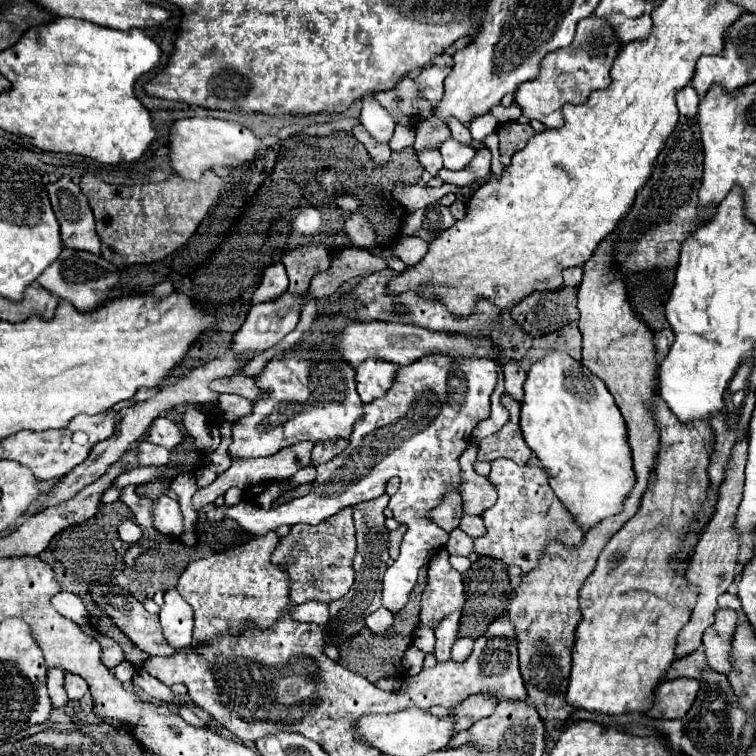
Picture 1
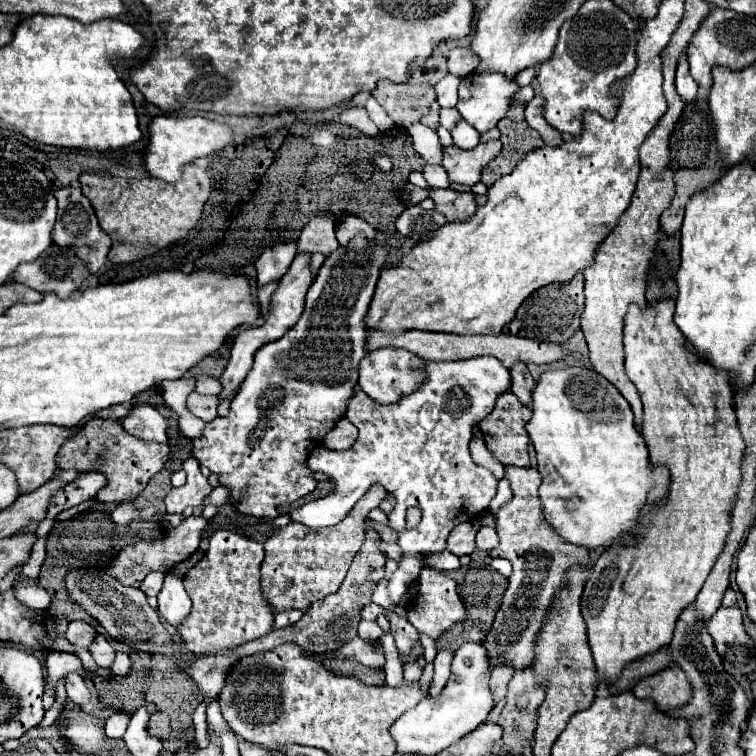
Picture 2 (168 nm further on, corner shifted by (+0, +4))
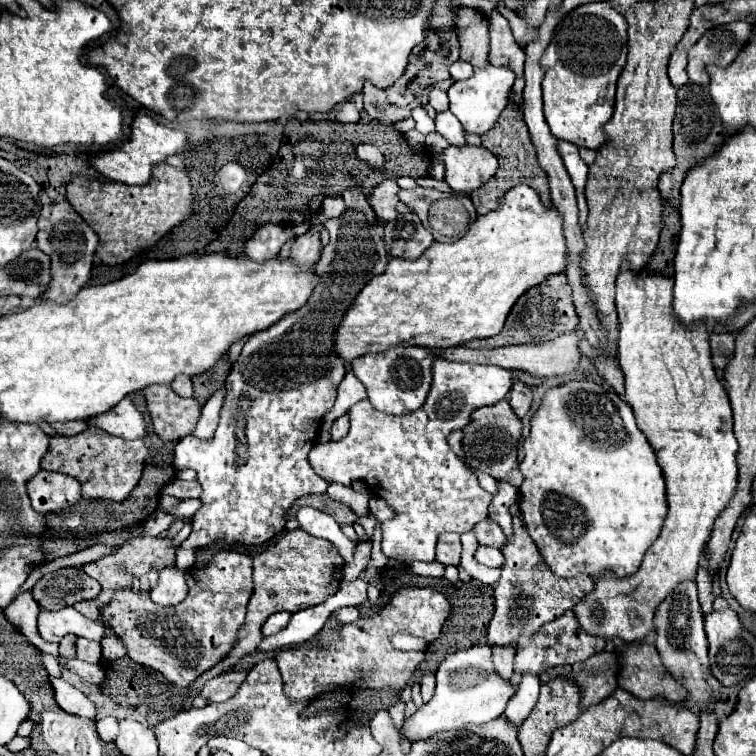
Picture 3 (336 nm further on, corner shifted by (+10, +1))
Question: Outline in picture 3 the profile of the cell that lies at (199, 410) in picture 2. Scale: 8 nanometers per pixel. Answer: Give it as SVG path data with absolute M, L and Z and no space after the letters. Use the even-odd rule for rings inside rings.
M165 384L145 388L143 396L153 420L153 430L163 440L181 440L193 434L201 416L201 406L195 398L181 398Z

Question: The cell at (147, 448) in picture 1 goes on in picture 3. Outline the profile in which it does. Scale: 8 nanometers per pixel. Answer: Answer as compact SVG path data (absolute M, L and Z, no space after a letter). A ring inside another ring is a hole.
M89 426L85 432L77 436L51 438L49 452L41 460L41 468L77 478L83 484L81 496L87 500L103 498L103 500L123 502L137 486L147 456L149 456L149 448L141 440L133 440L133 442L121 440L107 434L101 428Z

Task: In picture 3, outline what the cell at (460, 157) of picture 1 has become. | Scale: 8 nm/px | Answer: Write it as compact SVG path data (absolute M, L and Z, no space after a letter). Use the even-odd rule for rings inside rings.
M415 108L413 110L413 120L415 120L415 128L421 132L421 134L431 134L435 132L435 122L427 116L427 112L423 108Z

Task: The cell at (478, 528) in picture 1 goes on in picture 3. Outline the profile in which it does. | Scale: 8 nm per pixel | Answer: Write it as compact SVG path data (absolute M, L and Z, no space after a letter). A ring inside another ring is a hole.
M479 546L475 552L475 560L485 566L501 566L503 554L501 554L501 550L497 550L493 546Z

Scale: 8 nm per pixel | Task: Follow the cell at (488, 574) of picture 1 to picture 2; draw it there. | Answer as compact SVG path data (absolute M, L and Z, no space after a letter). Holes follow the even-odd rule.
M489 565L461 567L455 573L449 573L449 577L453 577L459 585L459 597L467 609L465 621L457 627L463 627L465 633L471 627L481 627L483 641L501 605L501 597L507 589L507 579Z

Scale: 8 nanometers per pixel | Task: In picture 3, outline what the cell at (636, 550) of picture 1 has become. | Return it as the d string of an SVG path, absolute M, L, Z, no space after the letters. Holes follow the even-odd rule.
M623 264L621 272L617 274L615 288L615 304L621 330L617 358L625 374L625 400L633 408L639 428L657 454L657 462L667 484L669 514L659 538L645 552L639 570L633 576L623 578L611 570L603 572L599 578L595 578L595 588L575 604L573 612L579 620L581 630L589 636L597 636L605 642L611 642L615 638L623 642L643 642L655 630L655 610L665 600L665 596L669 596L669 592L673 592L677 584L685 580L695 580L699 560L703 558L705 544L713 532L713 524L735 496L739 478L737 440L733 436L733 416L725 386L713 370L707 328L689 328L689 332L685 332L685 328L681 328L677 320L673 320L673 280L659 274L649 276L645 270L635 274L631 272L629 264Z

